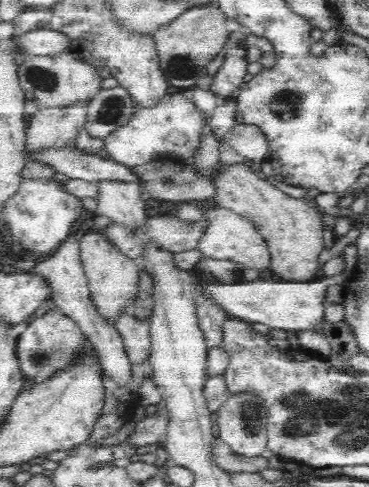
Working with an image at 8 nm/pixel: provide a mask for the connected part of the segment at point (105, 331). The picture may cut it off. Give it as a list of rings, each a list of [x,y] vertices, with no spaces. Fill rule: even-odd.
[[[67,235],[65,241],[56,249],[55,253],[48,259],[36,263],[34,267],[25,271],[27,274],[35,274],[45,280],[49,288],[50,297],[57,309],[68,315],[83,331],[85,338],[94,345],[97,360],[102,369],[105,369],[111,377],[118,381],[124,381],[128,375],[129,358],[120,334],[115,326],[101,317],[91,297],[88,277],[86,276],[82,259],[80,256],[80,240],[77,235]]]

